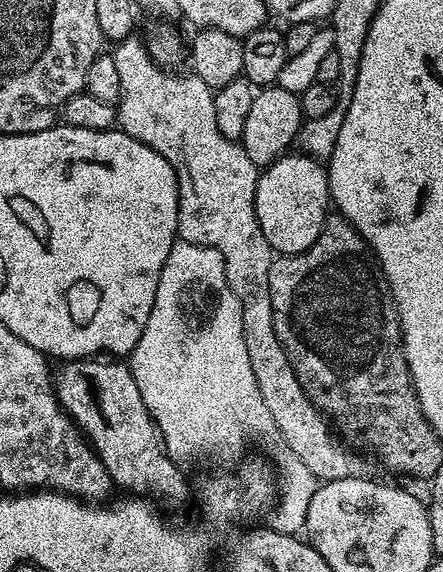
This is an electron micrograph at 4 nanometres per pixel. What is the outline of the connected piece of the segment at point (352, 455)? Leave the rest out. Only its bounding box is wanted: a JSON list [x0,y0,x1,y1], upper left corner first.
[111,36,369,482]

